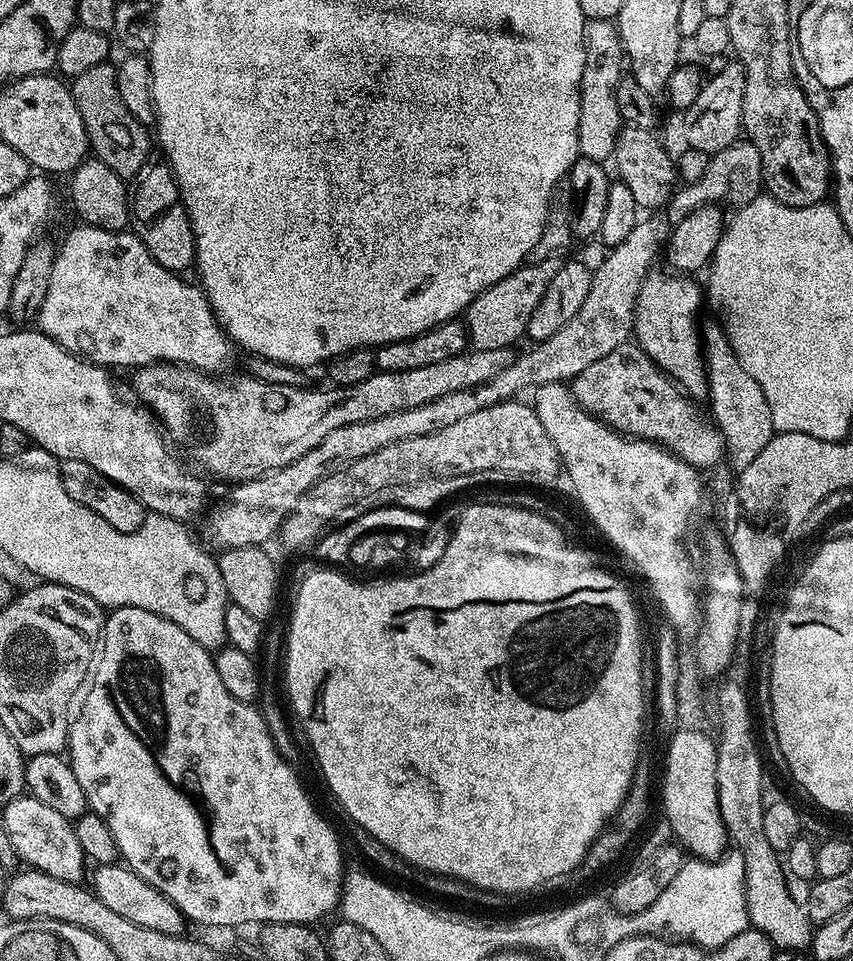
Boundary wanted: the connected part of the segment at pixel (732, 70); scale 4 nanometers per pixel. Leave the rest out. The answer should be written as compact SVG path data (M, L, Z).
M730 62L722 73L709 75L694 106L683 109L683 143L694 150L704 150L711 154L726 150L726 146L737 143L742 136L742 98L745 90L746 72L739 62Z

